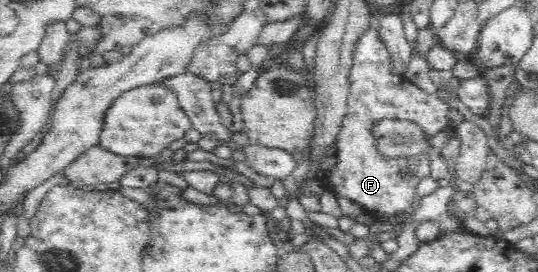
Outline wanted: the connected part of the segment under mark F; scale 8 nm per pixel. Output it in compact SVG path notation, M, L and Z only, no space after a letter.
M377 26L368 27L354 51L347 110L332 145L336 147L336 159L331 161L331 165L325 165L327 172L320 180L320 185L326 190L348 199L375 219L406 211L413 204L418 183L431 175L430 148L411 156L384 156L372 134L376 123L392 119L409 121L419 127L419 131L425 135L423 141L428 143L432 137L441 135L454 116L453 110L436 94L428 94L404 76L394 75L390 66L388 51L378 39Z

